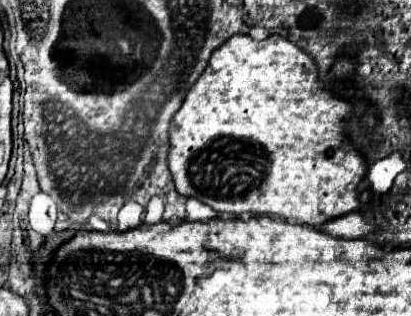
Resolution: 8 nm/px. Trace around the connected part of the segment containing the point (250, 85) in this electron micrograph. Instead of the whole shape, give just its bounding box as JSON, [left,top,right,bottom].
[167,34,365,226]

